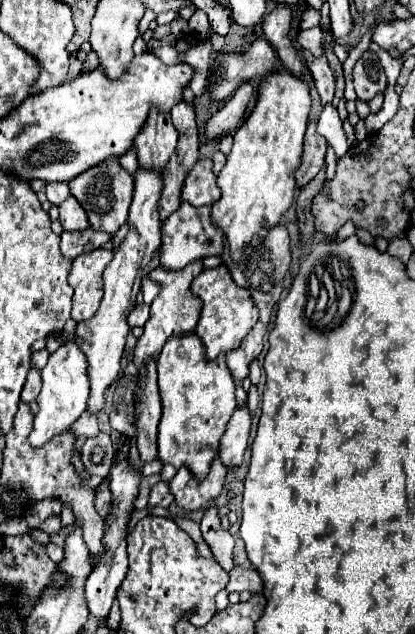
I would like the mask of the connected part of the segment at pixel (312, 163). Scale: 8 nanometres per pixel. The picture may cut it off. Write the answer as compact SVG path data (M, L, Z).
M312 120L308 124L306 136L304 136L304 154L302 154L302 164L296 170L296 184L298 188L304 188L310 180L314 180L314 176L326 168L326 140L316 132L318 122Z

